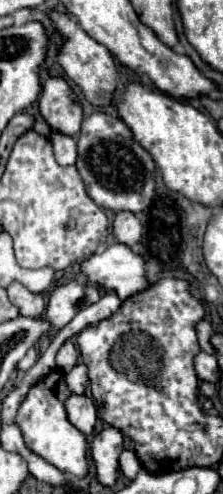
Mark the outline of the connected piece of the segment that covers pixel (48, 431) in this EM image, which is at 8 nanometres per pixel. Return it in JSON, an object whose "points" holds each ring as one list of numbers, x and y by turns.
{"points":[[51,372,41,382,37,382,23,404,17,410,17,426,21,428,21,436,25,440,25,446,61,472,69,472,77,478,87,476,87,440,85,436,67,420,65,414,65,400,71,396,71,390,67,388,61,372]]}

